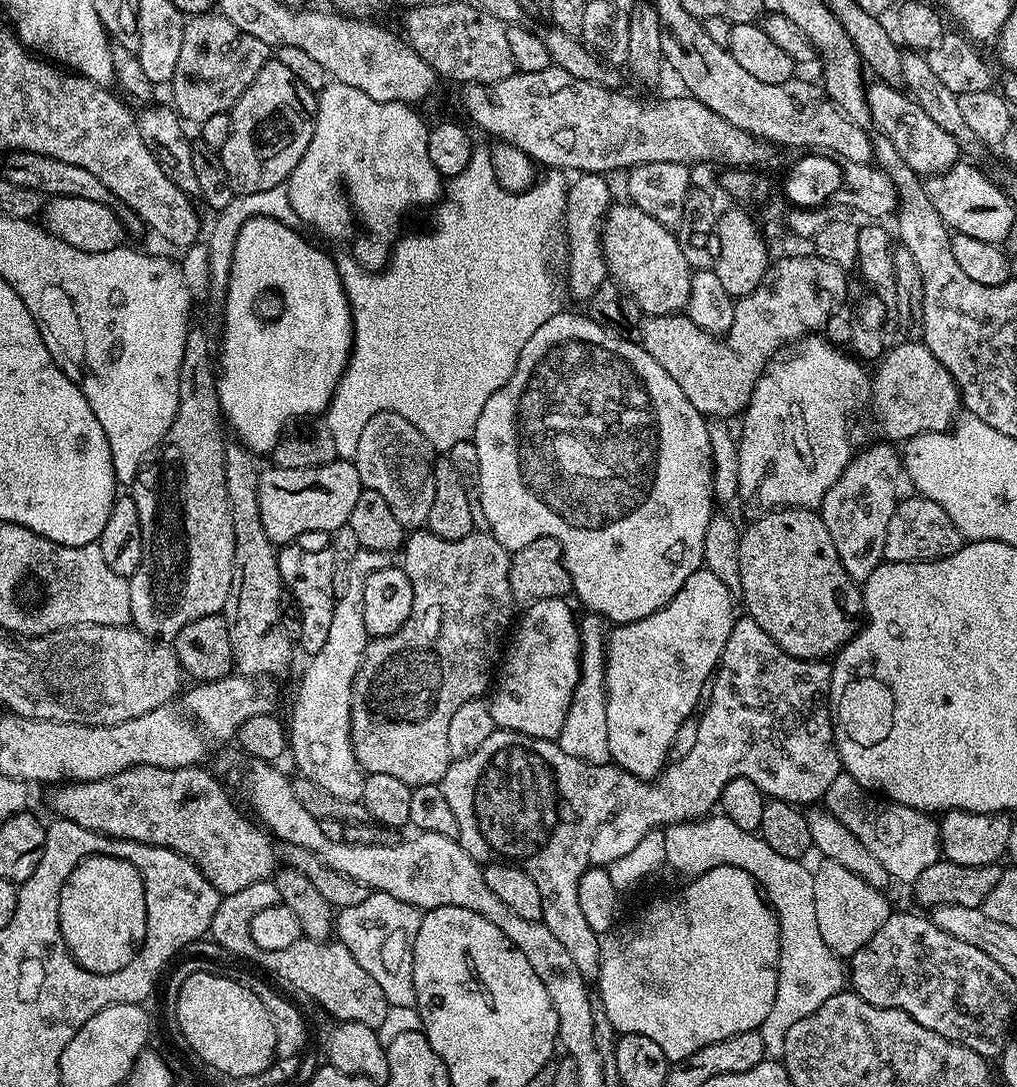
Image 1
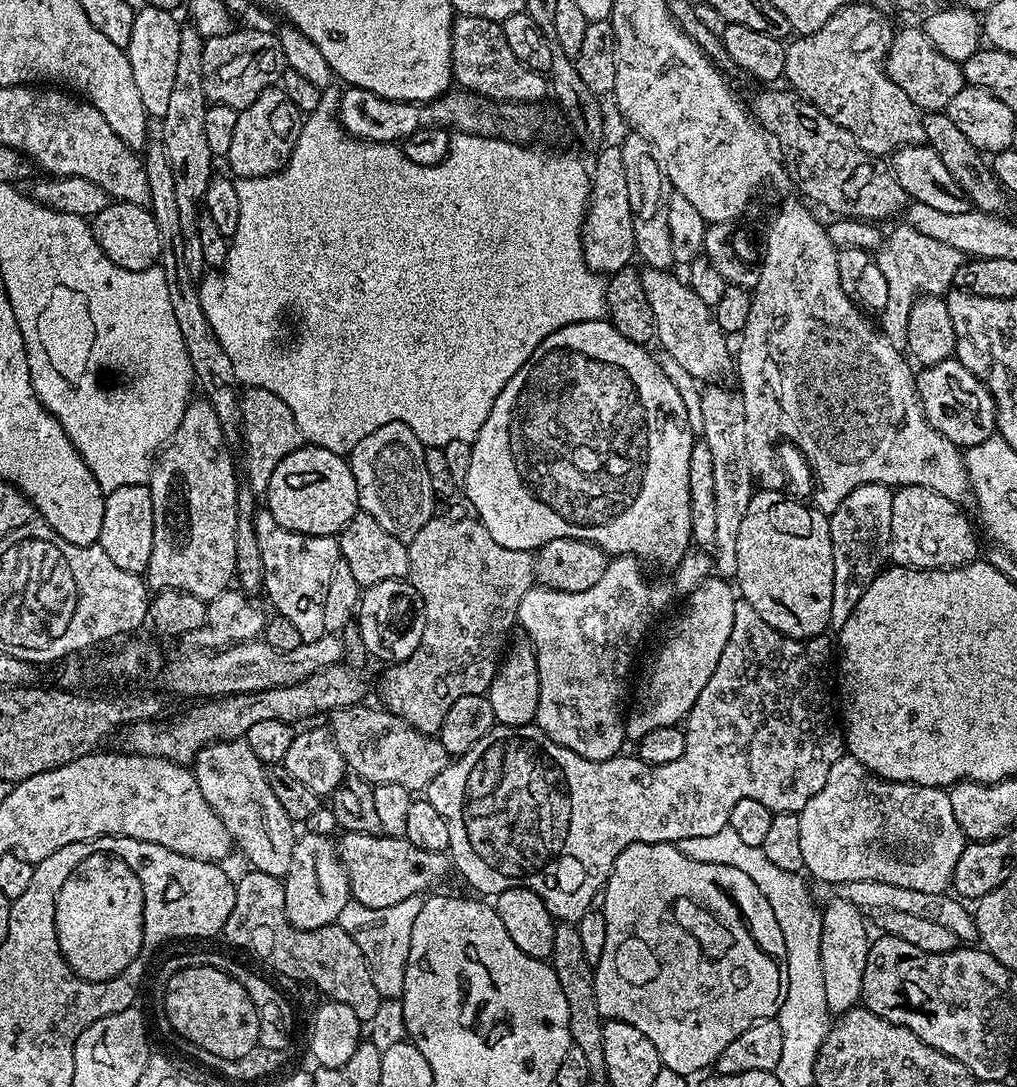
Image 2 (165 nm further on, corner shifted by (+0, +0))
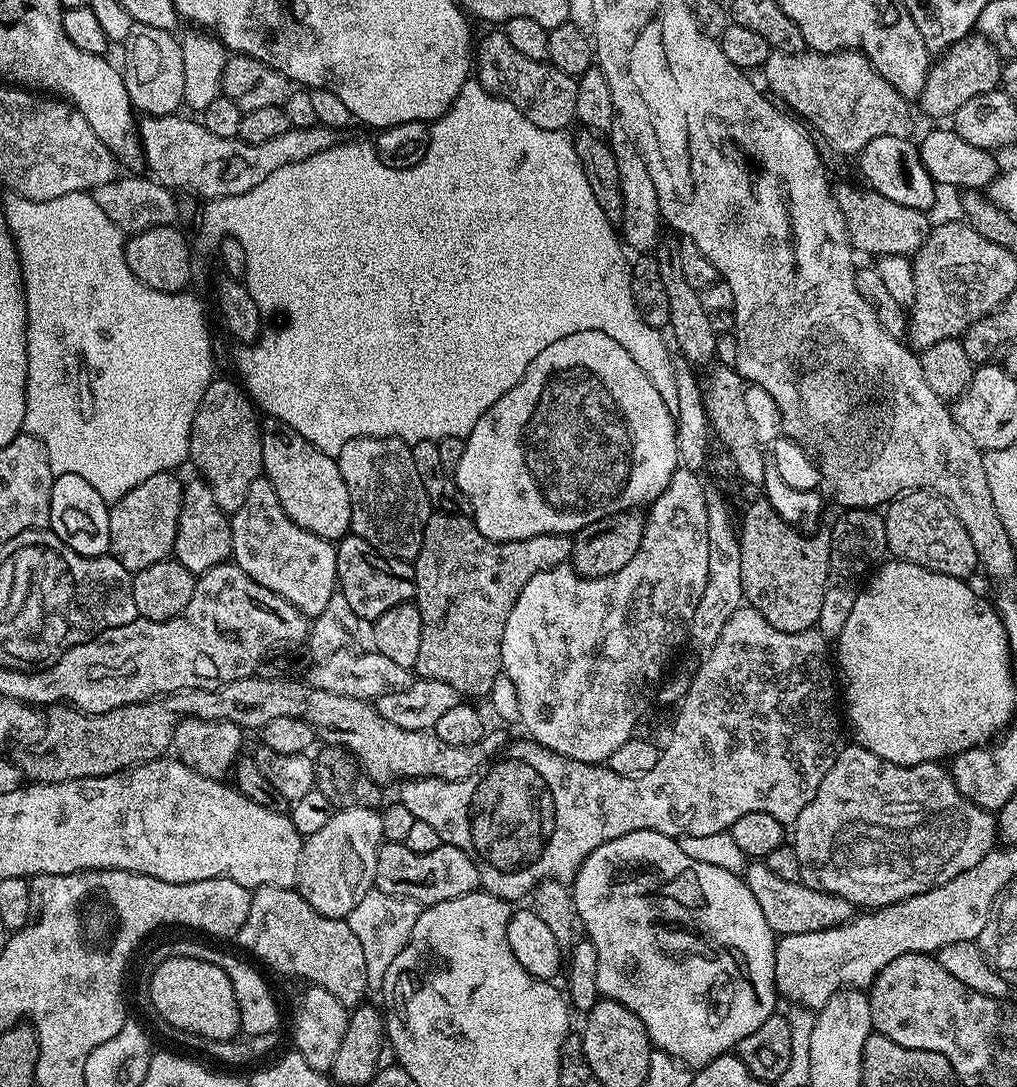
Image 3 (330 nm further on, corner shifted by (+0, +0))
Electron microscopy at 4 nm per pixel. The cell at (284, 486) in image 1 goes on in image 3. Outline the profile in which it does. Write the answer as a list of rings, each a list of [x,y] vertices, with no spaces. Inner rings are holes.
[[[265,419],[260,433],[262,442],[263,475],[274,486],[282,510],[302,530],[321,536],[324,540],[339,541],[341,536],[349,535],[352,527],[352,503],[350,490],[342,478],[342,470],[336,465],[335,456],[322,454],[298,430],[290,430],[280,420]]]

